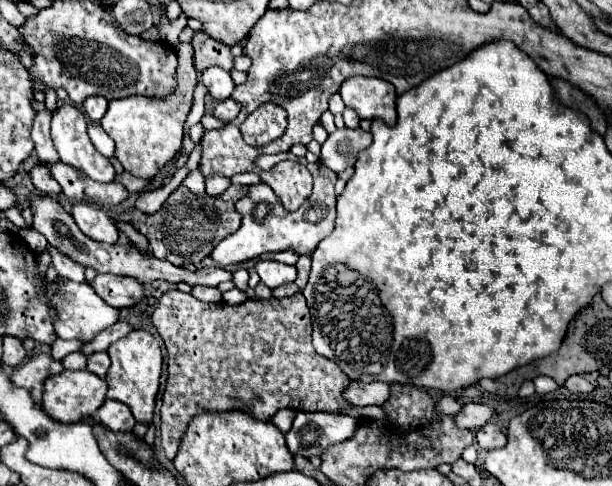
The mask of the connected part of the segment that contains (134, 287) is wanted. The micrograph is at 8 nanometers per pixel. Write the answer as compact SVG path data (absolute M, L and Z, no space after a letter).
M98 273L90 285L110 307L132 307L146 297L144 285L134 277L120 277L112 273Z

